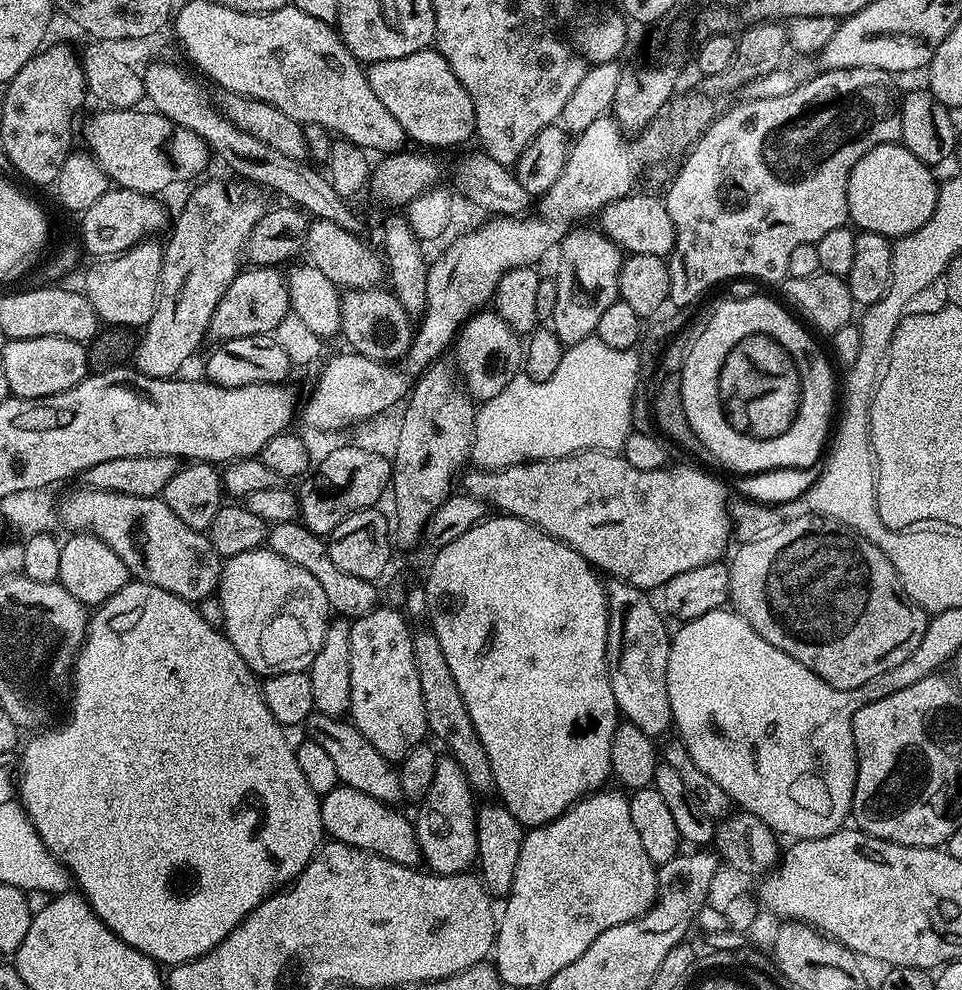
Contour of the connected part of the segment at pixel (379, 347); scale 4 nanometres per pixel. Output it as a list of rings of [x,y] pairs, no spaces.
[[[384,286],[348,290],[341,295],[340,331],[347,347],[371,360],[395,362],[402,359],[402,348],[412,345],[414,320],[410,313],[398,302],[398,298]]]

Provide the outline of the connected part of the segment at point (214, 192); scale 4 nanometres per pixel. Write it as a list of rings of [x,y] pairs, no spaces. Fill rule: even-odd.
[[[205,179],[203,182],[200,182],[205,182],[205,184],[197,183],[195,185],[197,188],[189,194],[188,201],[186,201],[185,204],[180,208],[180,213],[178,213],[177,216],[175,213],[174,223],[171,225],[170,231],[167,233],[167,236],[169,235],[168,245],[165,243],[162,248],[164,261],[160,267],[160,291],[156,298],[156,309],[150,318],[150,322],[143,327],[142,335],[144,335],[144,337],[142,335],[139,337],[136,351],[134,353],[134,367],[136,371],[146,374],[147,376],[162,378],[163,380],[175,377],[177,373],[179,373],[176,371],[178,371],[179,368],[182,367],[183,364],[195,354],[196,347],[198,347],[203,340],[206,340],[206,337],[208,336],[208,327],[210,326],[210,318],[214,314],[214,310],[218,306],[218,302],[222,302],[222,294],[226,294],[226,290],[230,286],[230,282],[234,282],[237,272],[241,271],[242,257],[245,255],[248,247],[250,230],[258,222],[258,218],[262,218],[264,216],[266,211],[266,205],[264,205],[265,193],[261,191],[257,185],[249,184],[247,182],[235,182],[236,184],[227,184],[227,182],[224,180],[207,180],[208,179]]]

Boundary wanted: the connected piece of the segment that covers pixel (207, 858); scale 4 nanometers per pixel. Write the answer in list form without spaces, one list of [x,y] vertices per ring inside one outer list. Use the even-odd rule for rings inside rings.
[[[133,579],[126,586],[122,586],[122,590],[118,590],[105,604],[99,605],[91,613],[88,621],[88,632],[84,636],[84,642],[80,645],[79,652],[76,654],[74,667],[70,673],[72,713],[69,714],[68,721],[61,728],[48,726],[43,730],[37,731],[33,735],[36,737],[28,745],[26,745],[27,743],[23,745],[23,748],[25,747],[24,760],[22,756],[22,775],[18,780],[18,800],[23,805],[25,813],[34,826],[34,830],[41,836],[41,841],[45,844],[46,850],[71,872],[71,879],[74,881],[79,895],[87,900],[90,907],[92,907],[93,914],[113,934],[118,938],[122,938],[122,942],[134,946],[134,950],[146,954],[149,958],[156,961],[157,965],[175,966],[177,964],[185,964],[191,960],[197,960],[200,956],[205,956],[212,948],[216,948],[218,942],[222,942],[222,938],[226,938],[226,934],[233,932],[247,918],[248,913],[253,912],[263,900],[279,892],[280,889],[288,887],[300,875],[300,871],[312,861],[313,856],[316,855],[317,848],[321,847],[322,841],[325,839],[326,833],[320,817],[321,797],[317,796],[314,790],[310,790],[310,786],[306,786],[306,778],[302,778],[302,769],[298,767],[298,762],[296,761],[296,750],[293,741],[290,742],[284,737],[284,732],[286,732],[285,725],[278,723],[274,718],[274,714],[270,714],[264,697],[261,695],[261,685],[258,683],[258,680],[256,684],[255,679],[257,680],[257,677],[252,669],[238,654],[238,650],[234,650],[234,646],[229,642],[228,637],[224,635],[219,627],[212,627],[210,623],[202,618],[202,614],[199,613],[197,605],[193,601],[183,600],[174,594],[170,594],[170,590],[162,590],[158,586],[145,584],[143,580]],[[180,867],[189,868],[192,871],[193,878],[196,879],[196,885],[193,886],[192,892],[186,893],[185,896],[179,896],[172,889],[172,872],[178,871]]]

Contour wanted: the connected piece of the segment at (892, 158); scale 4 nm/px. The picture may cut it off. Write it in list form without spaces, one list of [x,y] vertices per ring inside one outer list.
[[[903,143],[883,144],[874,146],[850,170],[850,182],[848,183],[848,219],[861,232],[873,232],[889,238],[899,238],[914,234],[926,222],[930,222],[930,214],[934,214],[938,180],[932,177],[933,169],[918,159]]]

